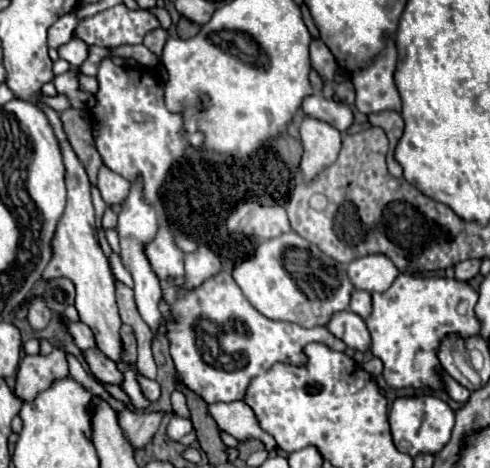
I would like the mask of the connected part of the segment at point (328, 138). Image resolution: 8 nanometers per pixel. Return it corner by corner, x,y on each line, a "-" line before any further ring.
304,116
300,124
300,136
304,146
300,174
308,182
338,158
340,132
328,122

